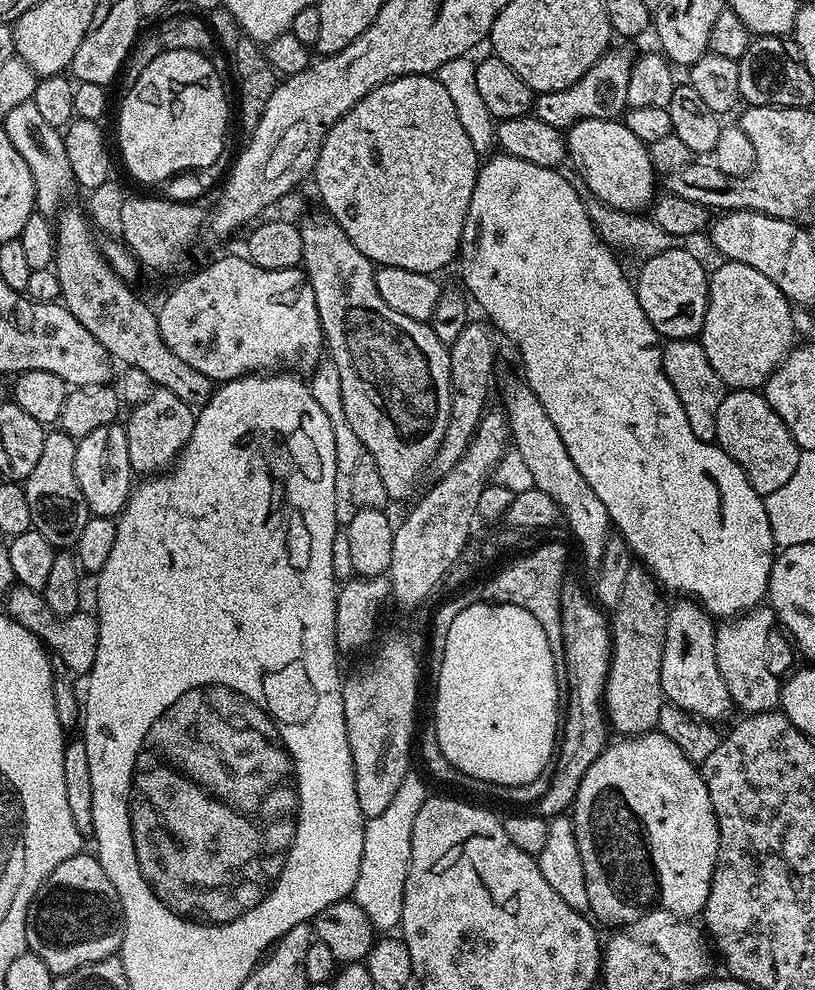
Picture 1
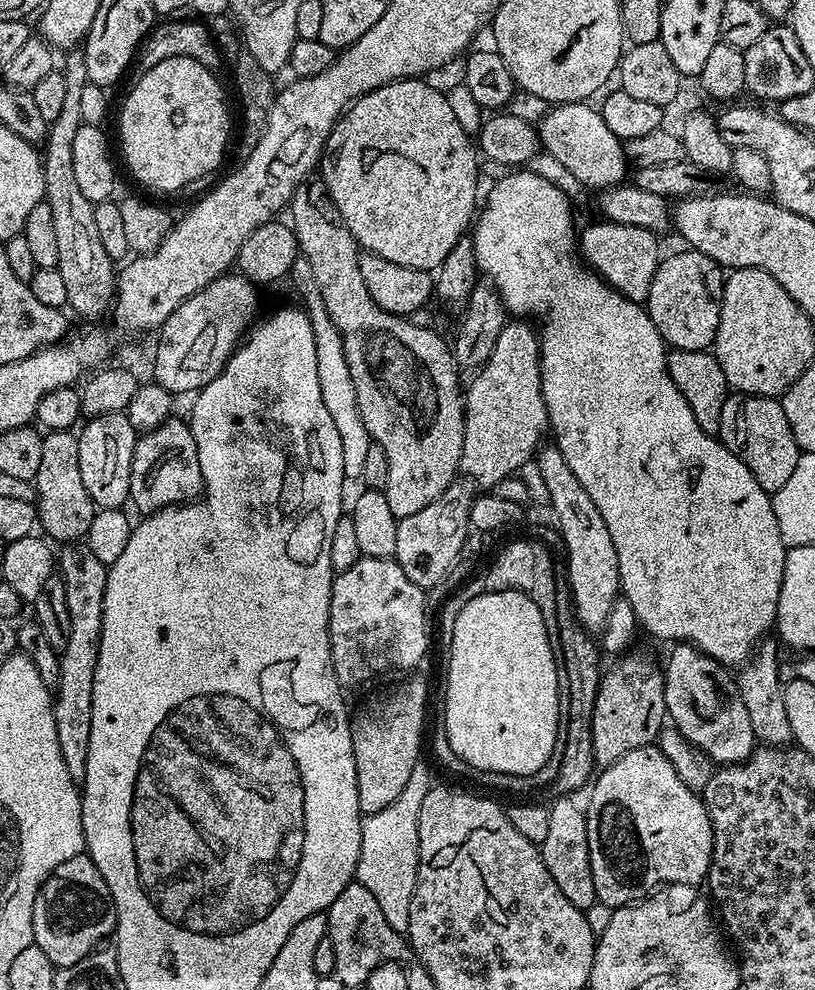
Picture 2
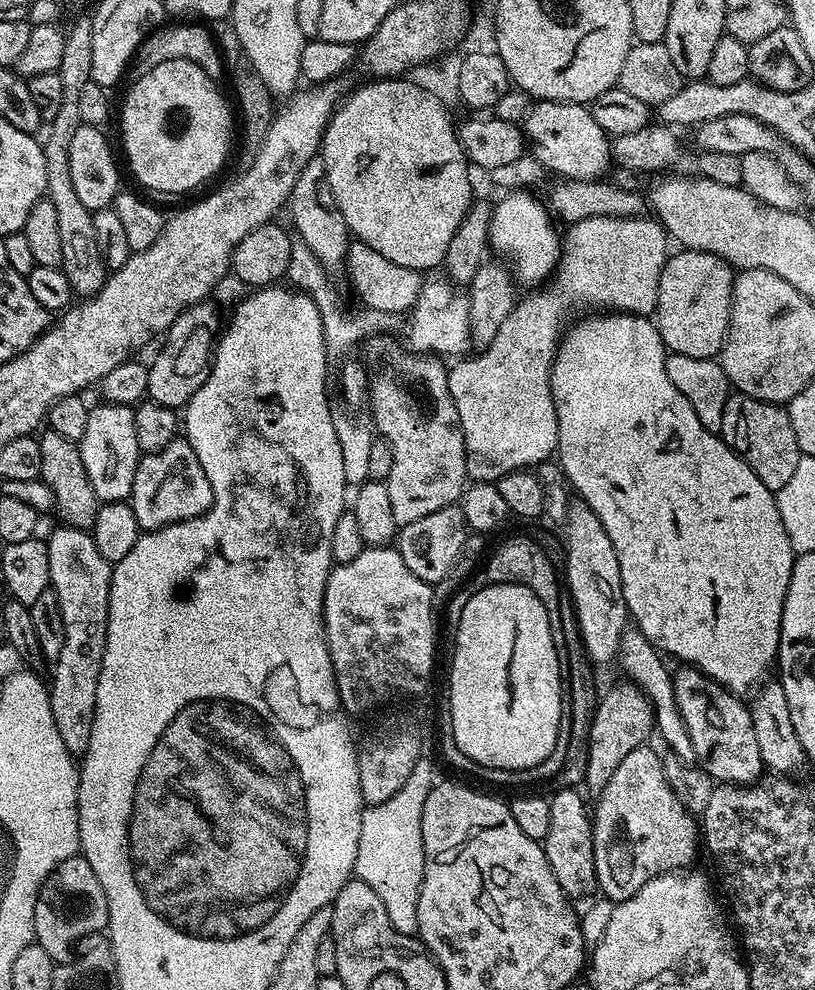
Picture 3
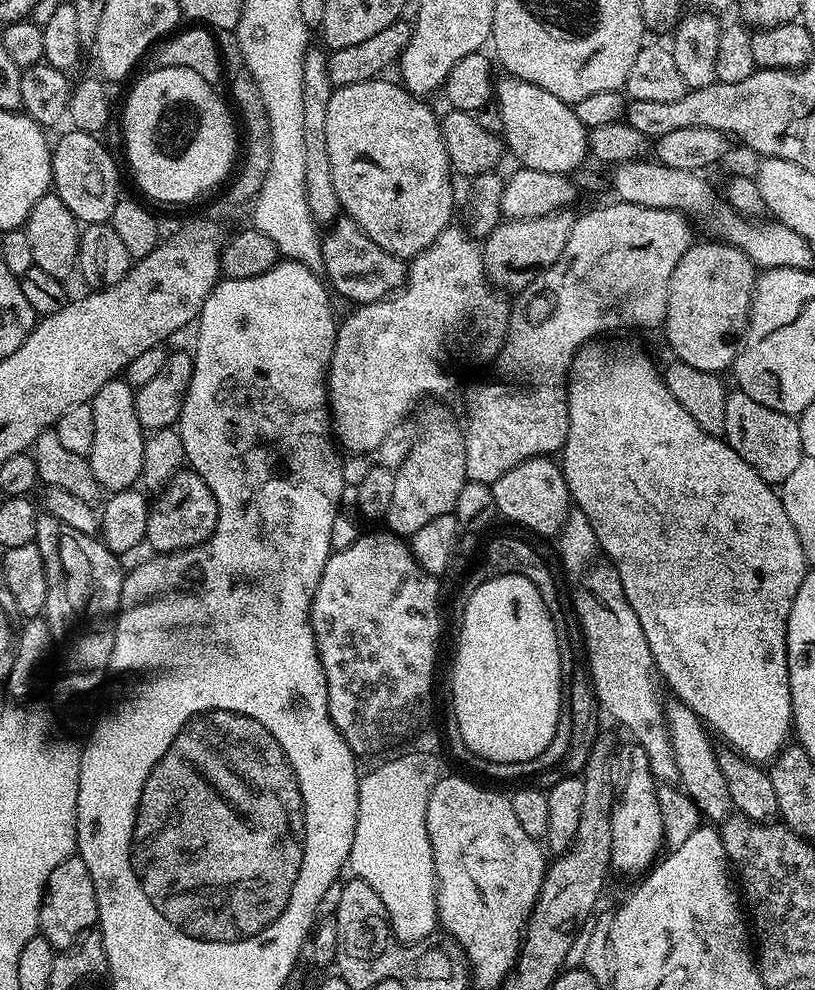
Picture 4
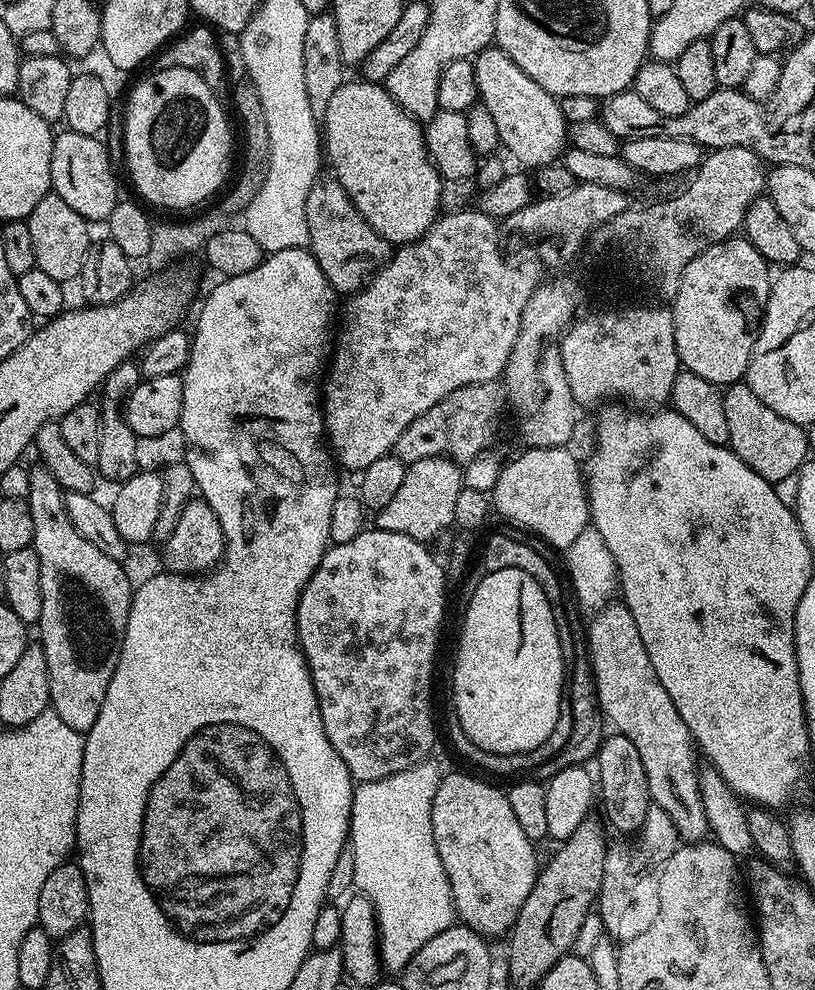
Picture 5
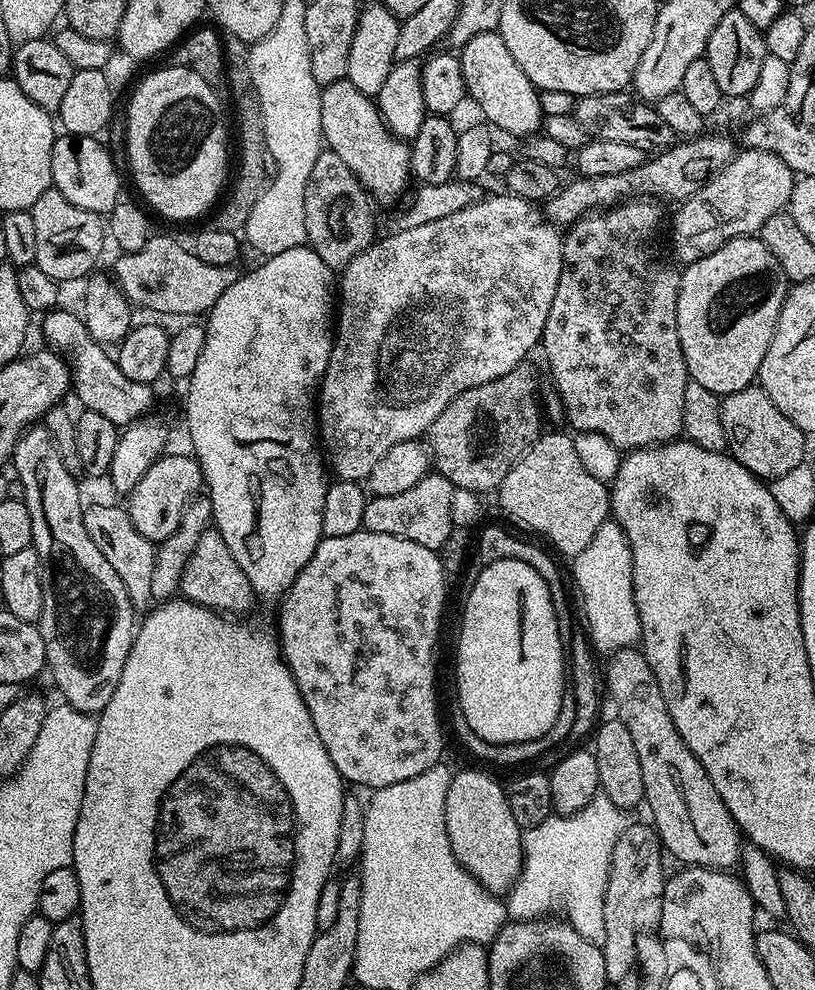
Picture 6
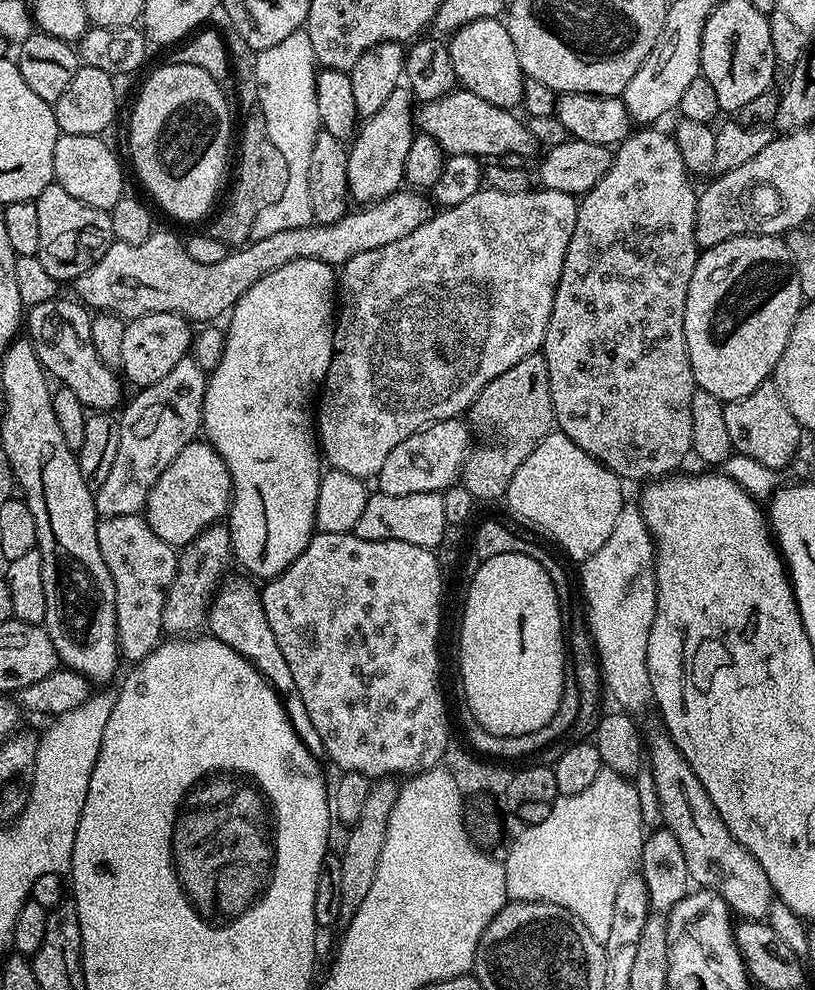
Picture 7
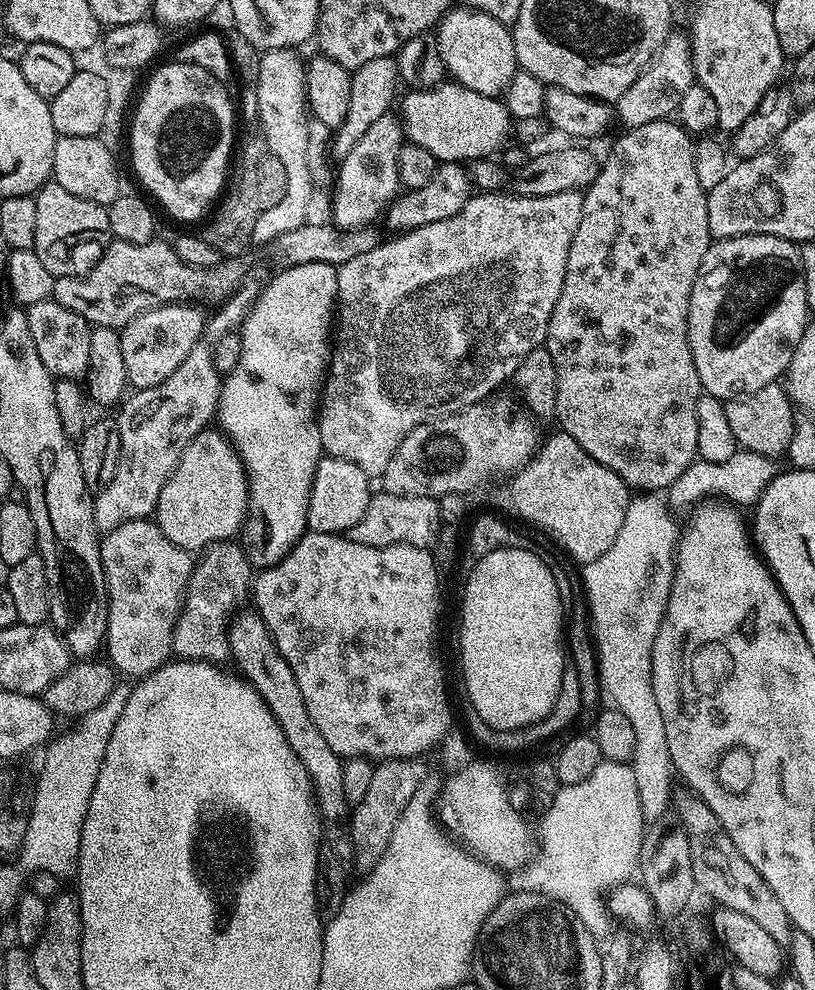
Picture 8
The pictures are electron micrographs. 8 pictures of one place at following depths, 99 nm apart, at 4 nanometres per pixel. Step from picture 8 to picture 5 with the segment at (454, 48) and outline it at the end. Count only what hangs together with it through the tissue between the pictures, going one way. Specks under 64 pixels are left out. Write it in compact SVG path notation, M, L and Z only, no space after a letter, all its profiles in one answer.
M489 46L474 57L476 66L476 81L480 91L478 100L489 111L496 127L497 138L506 150L520 165L528 170L538 169L545 164L556 164L563 157L566 145L569 143L569 123L564 119L557 97L551 96L534 78L530 78L515 64L498 46Z

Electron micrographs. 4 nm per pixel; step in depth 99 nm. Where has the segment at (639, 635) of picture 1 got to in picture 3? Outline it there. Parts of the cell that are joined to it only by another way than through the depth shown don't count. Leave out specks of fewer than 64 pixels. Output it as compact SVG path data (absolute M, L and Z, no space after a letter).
M623 682L617 688L612 688L608 693L599 697L596 705L596 711L592 714L592 725L588 731L588 761L586 762L586 778L583 782L585 789L589 788L592 794L599 794L606 786L606 782L610 782L610 778L614 778L614 770L618 770L618 766L626 758L626 754L630 754L630 750L638 750L645 747L649 743L648 735L653 735L654 721L652 718L652 704L644 696L644 693L631 682Z

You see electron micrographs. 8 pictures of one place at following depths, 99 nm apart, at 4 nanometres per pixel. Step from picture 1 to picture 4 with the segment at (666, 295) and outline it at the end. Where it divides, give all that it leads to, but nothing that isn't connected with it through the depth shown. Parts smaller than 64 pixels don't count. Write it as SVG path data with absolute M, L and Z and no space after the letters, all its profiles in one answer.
M694 242L682 254L682 262L674 266L662 333L679 363L694 366L694 370L724 374L736 359L738 344L732 341L732 331L739 320L741 323L747 317L758 269L734 245L712 243L716 244Z

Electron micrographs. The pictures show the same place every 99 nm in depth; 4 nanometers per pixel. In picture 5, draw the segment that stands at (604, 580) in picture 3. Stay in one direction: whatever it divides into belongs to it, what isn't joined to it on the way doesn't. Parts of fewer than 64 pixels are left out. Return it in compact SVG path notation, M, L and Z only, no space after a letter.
M612 602L593 616L596 617L588 624L588 656L592 659L590 671L596 682L601 713L619 735L630 738L638 749L642 770L646 770L651 803L662 806L662 810L670 814L681 841L699 842L710 831L702 806L696 764L698 750L692 731L682 722L670 694L666 694L666 686L658 682L658 674L654 674L654 666L650 666L650 654L646 654L642 634L638 634L630 610L623 603Z

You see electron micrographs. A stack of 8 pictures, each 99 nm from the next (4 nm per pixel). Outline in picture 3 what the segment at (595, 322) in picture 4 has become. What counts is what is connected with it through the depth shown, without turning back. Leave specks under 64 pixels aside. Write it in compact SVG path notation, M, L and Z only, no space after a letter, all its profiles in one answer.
M603 216L602 218L586 218L577 224L567 225L563 233L560 246L560 258L556 262L556 271L543 281L539 286L533 287L529 296L521 295L516 301L514 310L498 326L498 334L494 334L494 342L486 346L483 350L477 351L477 356L473 354L465 355L455 361L456 365L448 368L448 385L450 386L450 398L454 398L454 410L458 410L458 422L462 426L464 435L464 449L466 450L466 470L473 481L495 482L500 477L531 469L533 466L540 466L549 459L548 456L557 451L560 442L560 431L558 430L558 414L554 410L554 398L552 397L552 387L550 386L550 376L552 374L552 363L556 360L556 350L561 340L566 335L566 329L573 322L587 317L589 314L627 314L630 316L651 317L656 310L658 302L658 282L662 278L662 266L667 262L670 255L670 237L668 232L661 226L659 220L643 216Z

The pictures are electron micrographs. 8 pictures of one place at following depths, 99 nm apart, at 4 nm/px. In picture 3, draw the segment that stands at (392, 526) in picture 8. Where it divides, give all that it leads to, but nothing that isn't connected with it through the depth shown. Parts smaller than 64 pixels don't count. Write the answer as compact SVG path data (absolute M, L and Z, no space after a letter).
M376 338L371 344L372 349L368 352L368 364L372 367L371 423L392 447L392 465L386 483L394 522L403 526L417 518L426 518L426 514L434 514L434 510L453 507L461 499L470 480L466 470L464 435L458 422L458 410L454 410L454 398L450 398L448 368L443 359L400 349L392 338Z

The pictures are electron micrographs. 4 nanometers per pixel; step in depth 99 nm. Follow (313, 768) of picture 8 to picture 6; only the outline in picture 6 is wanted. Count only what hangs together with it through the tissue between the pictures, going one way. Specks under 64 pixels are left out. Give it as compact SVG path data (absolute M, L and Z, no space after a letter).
M209 530L202 534L192 557L188 559L188 565L184 568L180 579L180 592L183 599L221 614L248 612L252 608L252 603L257 603L258 600L250 578L246 578L234 554L230 554L230 546L226 546L223 531L220 530Z

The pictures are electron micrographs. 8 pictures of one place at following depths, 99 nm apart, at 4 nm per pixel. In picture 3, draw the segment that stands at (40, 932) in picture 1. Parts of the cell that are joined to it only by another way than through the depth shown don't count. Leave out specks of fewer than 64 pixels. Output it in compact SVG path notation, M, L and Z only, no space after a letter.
M83 854L66 858L41 886L34 906L34 940L50 954L54 962L72 959L74 949L83 936L95 932L104 932L108 927L108 903L106 890L102 890L102 882L98 882L98 874L86 862Z

